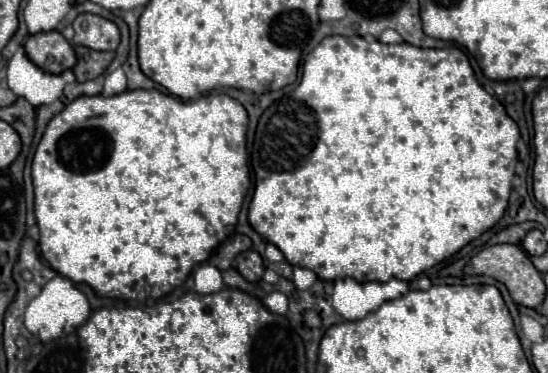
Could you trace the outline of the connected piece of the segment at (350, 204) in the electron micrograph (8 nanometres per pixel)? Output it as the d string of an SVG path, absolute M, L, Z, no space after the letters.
M327 36L321 44L305 58L303 76L297 88L283 102L273 102L259 118L253 148L251 166L255 172L255 192L249 204L249 224L267 242L273 242L293 266L309 268L321 280L353 278L359 282L387 282L391 278L411 280L427 268L453 256L467 242L481 236L485 230L495 226L509 202L511 178L517 164L517 140L519 128L505 114L501 102L487 94L475 80L469 58L463 50L451 46L441 50L417 48L407 42L387 46L379 40L367 42L361 36Z

